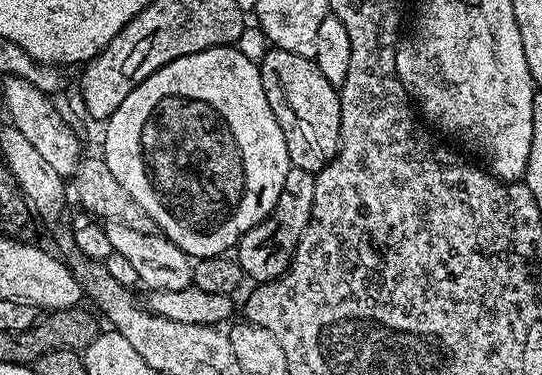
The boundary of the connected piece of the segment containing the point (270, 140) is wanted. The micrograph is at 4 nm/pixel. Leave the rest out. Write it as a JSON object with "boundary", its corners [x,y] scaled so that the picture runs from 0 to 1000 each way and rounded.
{"boundary":[[[432,120],[395,123],[371,139],[356,139],[349,149],[334,149],[312,171],[304,171],[282,203],[275,203],[231,267],[223,267],[223,288],[196,317],[197,349],[190,357],[188,421],[201,437],[201,459],[216,469],[220,488],[231,499],[236,531],[260,544],[275,576],[282,576],[286,608],[303,635],[310,635],[327,661],[334,661],[347,688],[402,688],[432,669],[441,653],[445,629],[459,619],[482,587],[489,587],[504,565],[511,533],[518,523],[518,501],[526,501],[526,469],[537,456],[533,395],[526,384],[526,363],[518,352],[518,331],[511,331],[511,309],[504,309],[504,288],[496,288],[496,267],[489,256],[489,235],[482,224],[478,179],[459,149],[452,149]]]}

